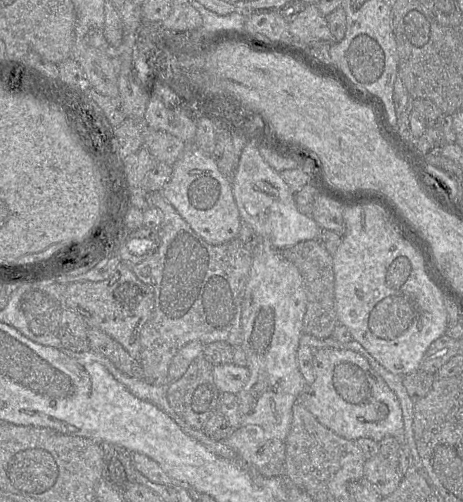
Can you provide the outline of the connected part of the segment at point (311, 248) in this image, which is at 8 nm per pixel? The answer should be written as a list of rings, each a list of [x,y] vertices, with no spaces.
[[[317,240],[300,242],[280,251],[281,255],[299,270],[304,281],[307,297],[306,312],[303,318],[303,332],[318,339],[332,336],[339,323],[335,312],[333,257]]]

